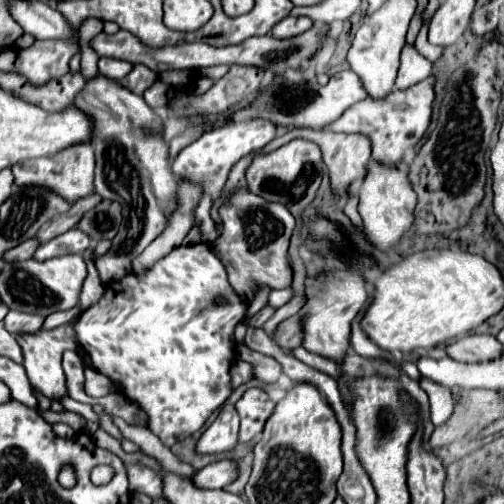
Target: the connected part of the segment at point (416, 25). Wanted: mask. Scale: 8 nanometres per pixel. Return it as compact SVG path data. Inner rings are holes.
M415 14L410 22L409 29L406 35L406 43L413 45L415 43L416 37L422 27L422 14Z

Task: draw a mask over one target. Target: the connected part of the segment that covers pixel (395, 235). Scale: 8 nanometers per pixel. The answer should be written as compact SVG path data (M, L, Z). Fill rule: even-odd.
M372 160L372 170L368 170L368 178L364 178L360 190L358 190L358 212L364 222L364 236L366 240L380 252L388 252L394 248L402 236L412 228L414 224L414 206L416 206L416 194L412 192L412 186L408 182L408 176L404 170L398 168L386 168Z

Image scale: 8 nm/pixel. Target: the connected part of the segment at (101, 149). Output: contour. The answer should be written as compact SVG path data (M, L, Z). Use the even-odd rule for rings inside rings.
M96 74L94 78L86 80L86 86L80 90L80 94L76 94L74 104L84 110L90 118L94 118L94 136L92 136L92 146L96 152L96 192L102 198L110 198L120 202L122 206L122 224L120 230L116 234L116 240L112 250L96 260L96 270L100 274L100 280L106 282L114 282L120 280L124 274L130 272L130 262L160 234L160 230L164 230L166 226L166 218L174 208L174 190L176 190L176 180L174 174L170 170L170 160L168 160L168 146L162 138L162 118L144 102L142 96L136 96L132 92L128 92L118 80L110 80L102 74ZM144 130L152 130L154 134L148 136L144 134Z

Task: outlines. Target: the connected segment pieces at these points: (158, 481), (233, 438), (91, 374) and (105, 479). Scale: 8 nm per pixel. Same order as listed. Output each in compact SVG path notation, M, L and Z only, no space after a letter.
M126 466L130 478L130 492L144 492L152 498L162 496L162 478L144 466Z
M224 404L220 416L196 442L194 452L200 456L232 452L238 446L238 432L240 432L240 418L236 414L236 408L234 404Z
M90 366L86 368L84 390L86 390L88 396L92 396L92 398L102 398L102 396L110 394L110 386L112 386L112 382L110 382L106 376L102 376L100 372L96 372L96 370L90 368Z
M104 464L96 466L96 468L92 470L92 474L90 474L90 478L92 478L92 482L94 482L96 486L108 484L108 482L112 480L112 476L114 476L114 470L112 470L110 466L104 466Z

